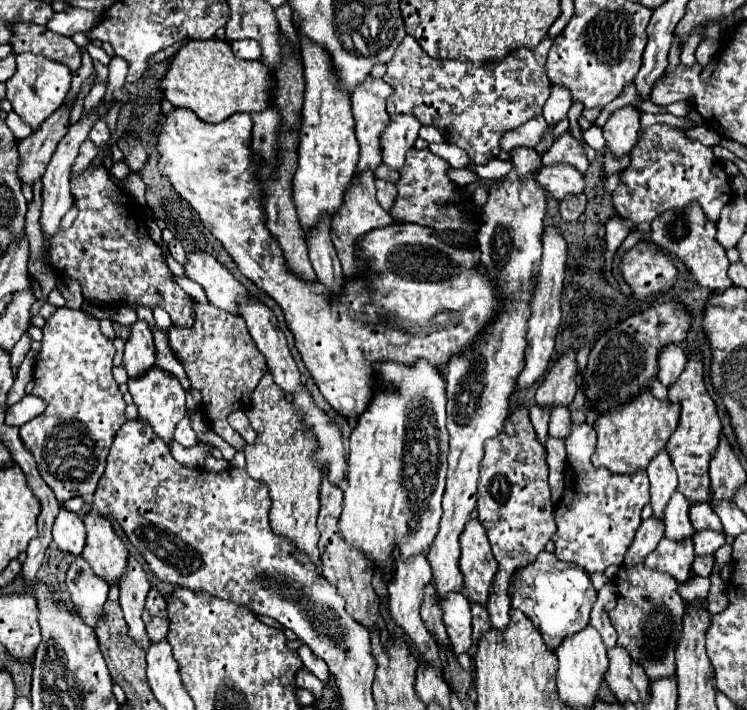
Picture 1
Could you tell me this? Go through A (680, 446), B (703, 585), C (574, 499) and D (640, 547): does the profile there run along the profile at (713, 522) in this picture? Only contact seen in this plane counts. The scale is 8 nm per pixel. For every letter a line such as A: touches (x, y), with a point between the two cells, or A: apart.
A: touches (700, 502)
B: apart
C: apart
D: apart

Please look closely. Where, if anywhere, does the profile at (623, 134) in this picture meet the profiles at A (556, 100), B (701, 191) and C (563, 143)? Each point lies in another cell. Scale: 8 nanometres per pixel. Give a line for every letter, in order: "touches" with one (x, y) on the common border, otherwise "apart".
A: apart
B: touches (634, 146)
C: apart

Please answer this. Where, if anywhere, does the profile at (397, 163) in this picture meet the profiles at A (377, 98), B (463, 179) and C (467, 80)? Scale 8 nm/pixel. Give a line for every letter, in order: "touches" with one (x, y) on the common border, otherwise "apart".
A: touches (380, 140)
B: apart
C: touches (408, 114)

